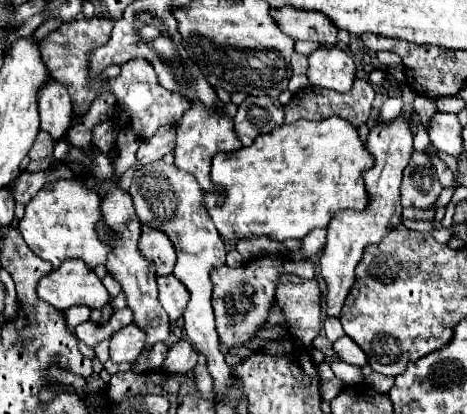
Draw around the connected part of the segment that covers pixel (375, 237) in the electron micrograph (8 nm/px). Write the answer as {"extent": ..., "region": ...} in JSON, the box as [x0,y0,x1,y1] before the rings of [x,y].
{"extent":[321,117,413,317],"region":[[[397,117],[389,125],[375,125],[367,139],[367,151],[373,155],[375,165],[363,173],[365,189],[369,195],[369,207],[365,211],[339,211],[327,229],[327,243],[321,253],[321,277],[327,283],[325,291],[325,313],[327,317],[339,317],[345,297],[355,283],[355,267],[359,265],[367,245],[377,245],[389,231],[401,223],[401,201],[399,185],[403,169],[407,167],[409,155],[413,153],[413,133],[405,117]]]}

